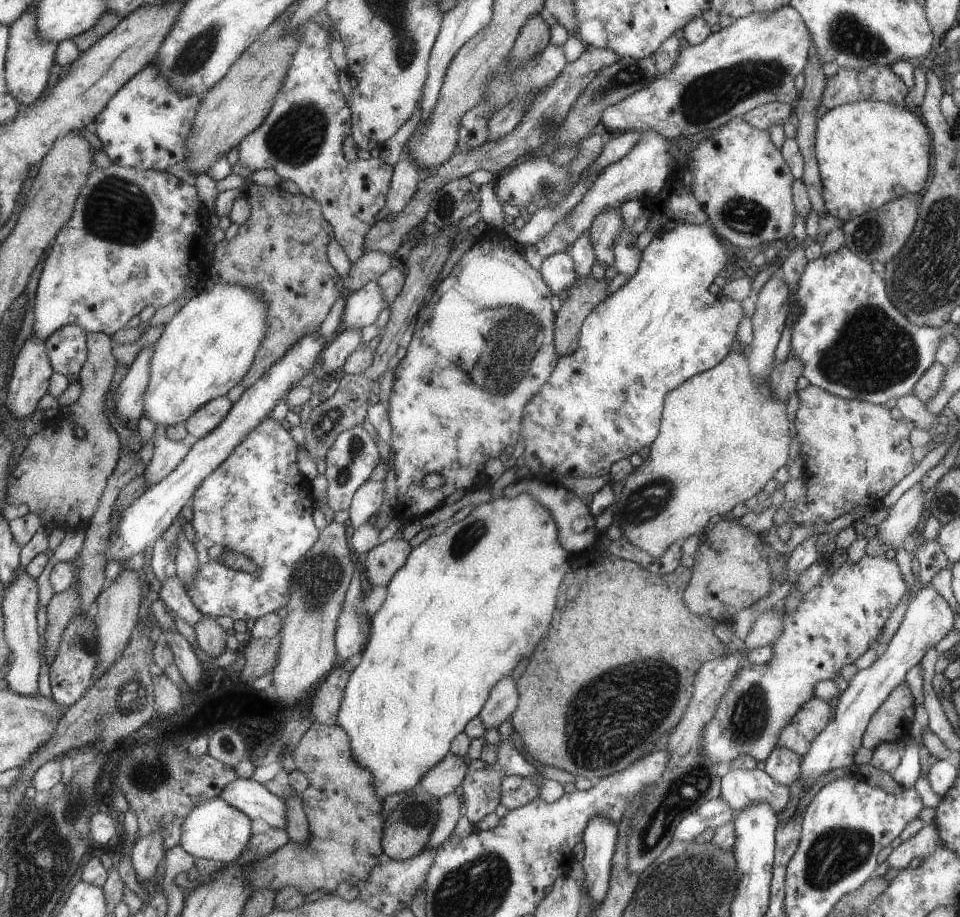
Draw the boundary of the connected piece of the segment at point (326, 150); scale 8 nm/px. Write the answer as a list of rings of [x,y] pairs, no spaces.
[[[308,21],[298,36],[296,50],[291,56],[290,65],[265,121],[253,130],[236,147],[237,159],[241,166],[250,171],[272,169],[282,180],[290,180],[297,186],[302,196],[315,199],[321,207],[325,220],[334,230],[334,240],[343,248],[350,263],[358,261],[365,253],[367,230],[375,224],[374,216],[383,209],[389,192],[390,179],[394,168],[381,161],[375,154],[368,160],[346,160],[341,146],[343,138],[349,134],[349,110],[347,102],[337,84],[337,68],[329,58],[329,38],[315,22]]]

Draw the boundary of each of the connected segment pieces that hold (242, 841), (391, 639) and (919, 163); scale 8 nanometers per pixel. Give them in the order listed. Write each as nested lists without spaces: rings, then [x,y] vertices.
[[[217,796],[198,803],[186,813],[180,823],[178,845],[194,858],[229,864],[235,863],[242,856],[251,836],[250,819]]]
[[[519,494],[513,499],[505,499],[501,496],[489,503],[477,504],[468,516],[453,522],[442,534],[432,535],[421,545],[413,547],[403,566],[389,580],[386,585],[386,601],[379,608],[378,614],[369,620],[368,638],[359,654],[359,663],[348,674],[335,720],[336,726],[347,734],[351,759],[358,768],[367,770],[373,779],[374,796],[379,801],[393,794],[414,790],[423,774],[449,753],[451,742],[465,730],[474,717],[477,717],[488,698],[490,689],[504,675],[511,672],[523,657],[529,656],[542,640],[543,634],[546,634],[553,606],[557,604],[558,587],[570,568],[569,554],[563,551],[557,533],[550,512],[527,494]]]
[[[854,101],[823,111],[814,131],[814,156],[822,181],[827,214],[844,223],[869,210],[879,209],[905,192],[919,192],[929,172],[929,136],[921,120],[909,108],[882,101]]]

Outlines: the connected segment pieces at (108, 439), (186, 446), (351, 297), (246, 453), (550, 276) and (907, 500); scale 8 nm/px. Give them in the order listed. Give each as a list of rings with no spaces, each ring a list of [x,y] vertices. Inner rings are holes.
[[[89,331],[87,334],[90,352],[79,375],[83,392],[71,405],[74,422],[47,422],[19,456],[9,478],[9,505],[25,504],[37,514],[49,512],[49,520],[55,520],[57,514],[65,514],[67,528],[71,530],[78,529],[79,522],[89,523],[107,489],[109,476],[122,458],[119,434],[105,414],[105,398],[118,362],[113,353],[114,340],[103,332]]]
[[[155,428],[152,436],[152,456],[141,474],[146,478],[146,488],[172,472],[191,449],[191,444],[191,439],[169,441],[163,430]]]
[[[369,280],[362,288],[346,293],[339,330],[362,329],[371,325],[379,312],[389,307],[381,297],[376,280]]]
[[[268,414],[244,435],[190,497],[188,505],[193,513],[190,523],[195,531],[195,544],[192,546],[198,566],[192,585],[183,584],[183,588],[192,606],[202,616],[213,619],[227,616],[234,622],[256,620],[285,606],[291,568],[313,546],[313,542],[318,541],[320,534],[311,520],[314,504],[309,498],[309,480],[299,474],[295,464],[295,446],[289,432]],[[225,550],[247,557],[255,566],[255,576],[220,565],[218,559]]]
[[[567,251],[543,258],[539,271],[542,272],[542,278],[545,280],[547,287],[550,287],[555,295],[558,295],[561,290],[567,290],[576,279],[573,262]]]
[[[920,481],[901,494],[881,524],[875,526],[877,533],[874,538],[880,541],[884,551],[902,548],[903,541],[907,535],[913,533],[918,524],[924,502],[924,493],[921,493],[919,485]]]

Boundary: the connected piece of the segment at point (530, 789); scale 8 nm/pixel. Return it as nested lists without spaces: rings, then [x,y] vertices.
[[[505,776],[499,784],[498,804],[505,806],[508,811],[520,808],[537,798],[539,788],[545,784],[545,781],[540,779],[537,783],[531,783],[519,776]]]

